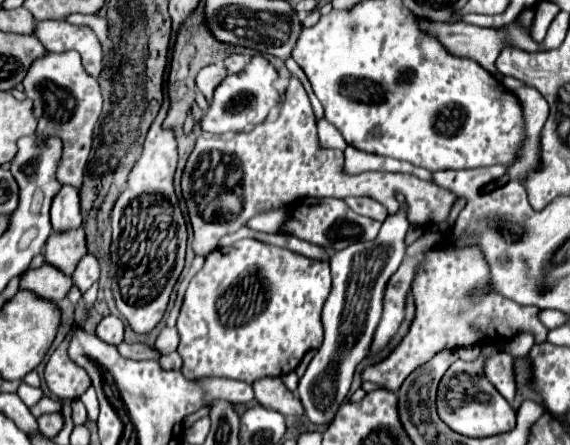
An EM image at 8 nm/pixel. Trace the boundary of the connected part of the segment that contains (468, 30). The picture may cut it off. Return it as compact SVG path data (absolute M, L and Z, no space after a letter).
M518 19L506 25L506 27L500 27L500 29L484 29L484 27L474 27L474 25L468 25L468 23L460 23L460 25L434 25L434 33L438 35L438 39L444 45L448 45L450 53L462 55L462 57L470 57L470 59L478 61L482 67L484 67L484 59L486 57L498 57L504 47L524 47L526 53L538 53L541 50L541 45L536 43L526 33Z

